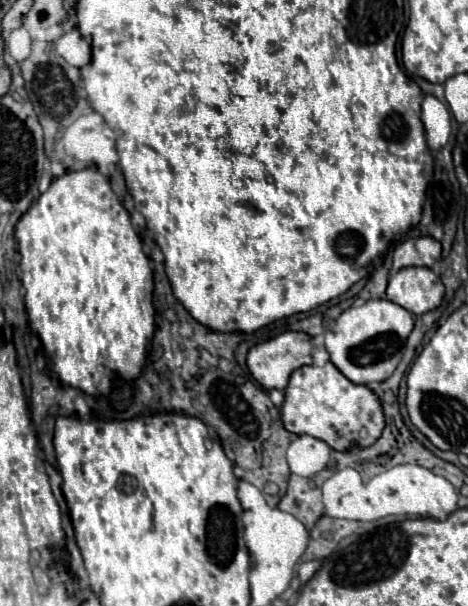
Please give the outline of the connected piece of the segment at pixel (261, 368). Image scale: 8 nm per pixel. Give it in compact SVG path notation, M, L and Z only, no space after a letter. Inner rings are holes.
M283 332L283 334L271 338L267 342L261 342L257 346L253 346L247 354L247 368L249 368L251 376L263 388L283 390L287 386L287 380L289 380L293 370L297 370L301 366L307 366L307 364L313 364L311 352L313 352L313 338L309 334L305 334L305 332Z

